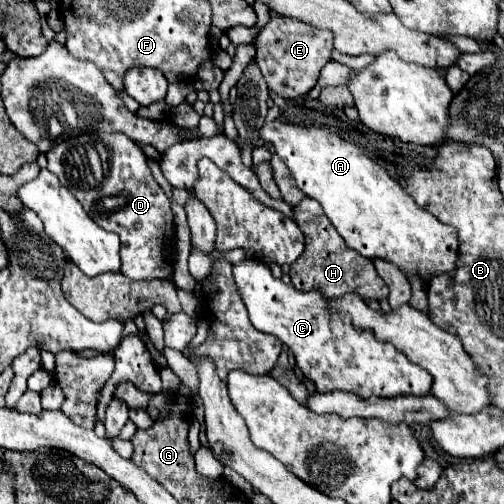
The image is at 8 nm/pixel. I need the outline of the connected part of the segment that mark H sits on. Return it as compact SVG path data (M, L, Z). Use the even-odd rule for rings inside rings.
M305 198L299 206L293 208L295 220L305 234L305 250L303 254L291 264L291 280L297 290L319 290L325 298L335 298L345 292L357 292L363 298L383 300L387 298L389 290L385 282L375 272L375 266L369 258L353 252L345 240L337 234L329 218L323 214L319 202Z

